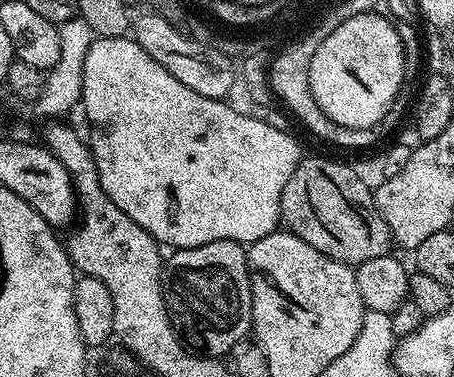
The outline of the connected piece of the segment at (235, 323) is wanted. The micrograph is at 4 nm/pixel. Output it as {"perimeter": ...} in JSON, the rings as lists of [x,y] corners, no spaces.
{"perimeter":[[[215,240],[186,250],[174,249],[170,254],[163,266],[165,303],[181,341],[188,349],[210,358],[228,355],[229,349],[250,333],[253,324],[246,247],[231,240]]]}

